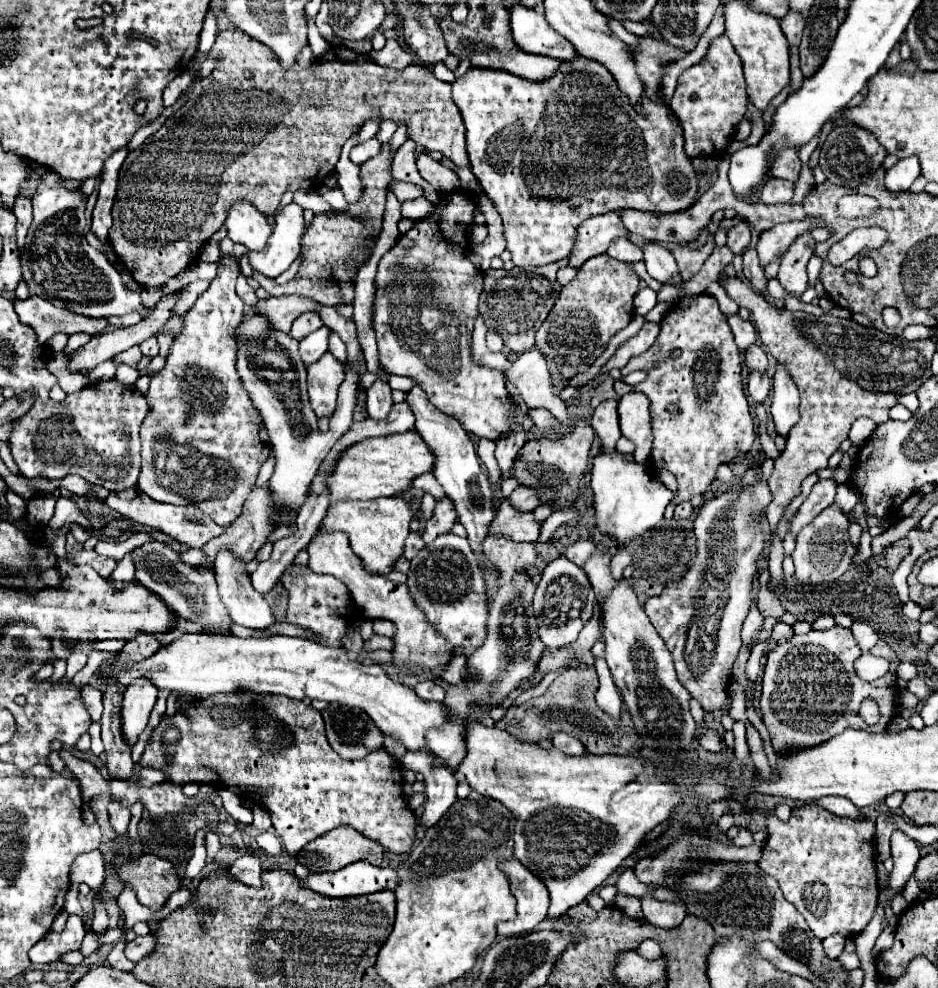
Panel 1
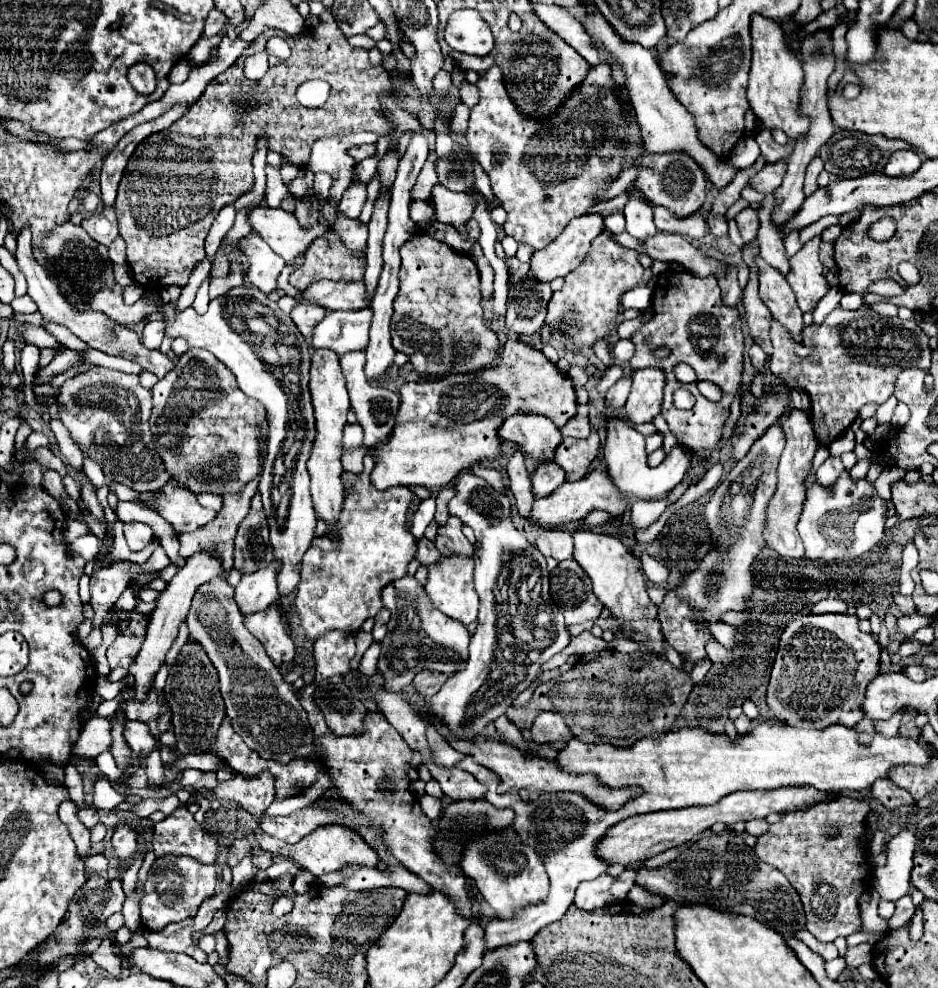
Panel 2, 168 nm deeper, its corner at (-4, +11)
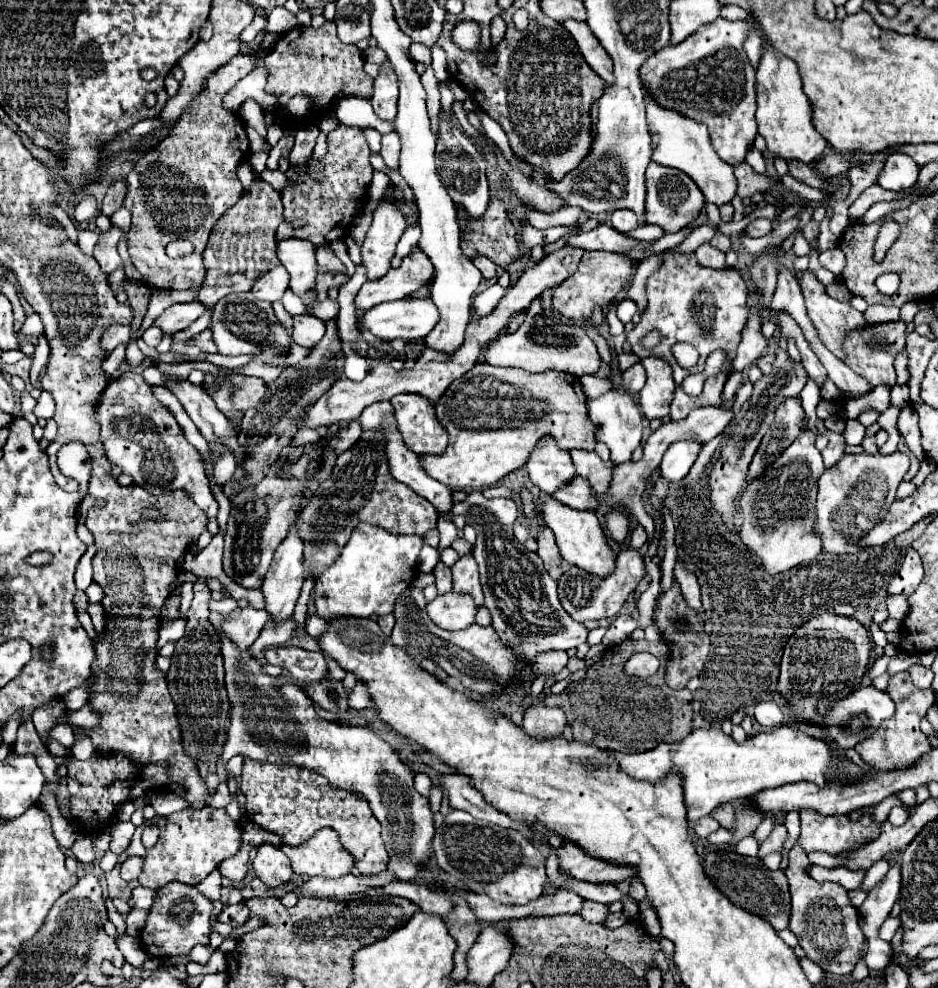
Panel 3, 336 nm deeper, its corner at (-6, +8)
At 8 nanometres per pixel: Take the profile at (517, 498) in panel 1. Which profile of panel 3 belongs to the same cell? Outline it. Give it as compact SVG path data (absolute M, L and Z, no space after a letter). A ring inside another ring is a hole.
M574 476L570 482L566 482L566 486L560 486L552 496L570 508L578 508L578 510L596 510L598 508L598 502L594 500L594 492L592 492L588 480L584 480L580 476Z

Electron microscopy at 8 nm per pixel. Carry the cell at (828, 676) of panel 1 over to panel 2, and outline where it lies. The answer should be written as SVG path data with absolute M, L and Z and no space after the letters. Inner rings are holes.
M826 613L794 619L780 637L766 695L768 709L790 727L854 727L864 717L860 699L864 697L864 687L878 675L880 649L874 635L858 629L856 615Z

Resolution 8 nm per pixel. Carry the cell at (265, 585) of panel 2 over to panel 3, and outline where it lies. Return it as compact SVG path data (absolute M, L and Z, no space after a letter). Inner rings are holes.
M250 604L246 608L242 608L240 618L234 620L226 620L222 624L222 630L226 632L226 636L238 644L238 648L248 648L260 634L260 630L264 628L268 620L266 610L256 610Z

